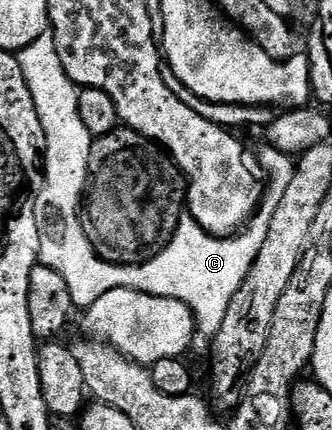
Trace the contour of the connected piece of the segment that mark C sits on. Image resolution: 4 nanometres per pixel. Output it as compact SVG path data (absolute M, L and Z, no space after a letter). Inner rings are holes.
M49 32L37 36L33 44L18 51L17 57L21 72L29 84L37 116L41 116L47 141L43 191L39 193L40 263L53 268L53 272L60 274L69 284L76 307L92 306L98 298L105 296L105 292L113 288L140 290L153 296L166 294L166 297L181 300L190 308L195 315L200 335L214 336L221 324L225 324L225 314L229 312L231 301L249 276L261 252L261 246L265 244L275 209L281 204L285 190L293 180L297 166L292 155L274 148L266 148L267 150L260 152L258 165L269 172L269 181L255 217L238 234L230 238L215 238L202 230L195 218L184 216L173 240L166 248L165 257L160 256L152 262L133 267L106 262L93 248L87 235L84 215L81 213L85 191L89 185L89 156L93 136L81 120L79 90L65 72L55 38Z

